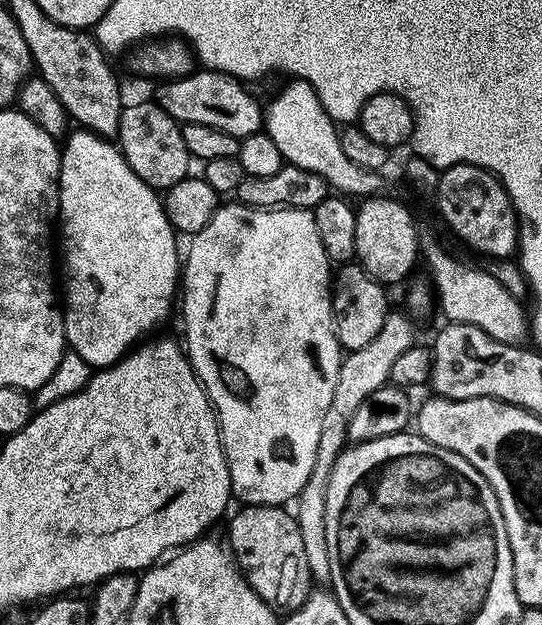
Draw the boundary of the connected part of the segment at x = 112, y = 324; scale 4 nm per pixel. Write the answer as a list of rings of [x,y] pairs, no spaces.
[[[80,127],[74,128],[72,132],[64,138],[63,148],[61,149],[61,204],[59,206],[59,249],[65,252],[65,289],[63,285],[63,312],[65,314],[65,339],[70,350],[73,349],[86,361],[87,364],[93,365],[94,370],[105,369],[109,365],[115,364],[120,361],[130,349],[134,348],[142,339],[148,338],[149,333],[156,325],[161,325],[169,317],[169,312],[174,312],[175,309],[175,298],[179,293],[179,274],[183,268],[182,258],[177,257],[177,240],[179,240],[178,234],[175,232],[173,224],[167,219],[165,214],[165,207],[162,198],[159,196],[158,190],[151,188],[147,183],[143,183],[143,179],[139,179],[139,175],[135,175],[135,171],[131,171],[131,167],[126,163],[125,156],[121,153],[120,148],[112,140],[106,139],[98,135],[98,133],[90,133],[87,129]]]

